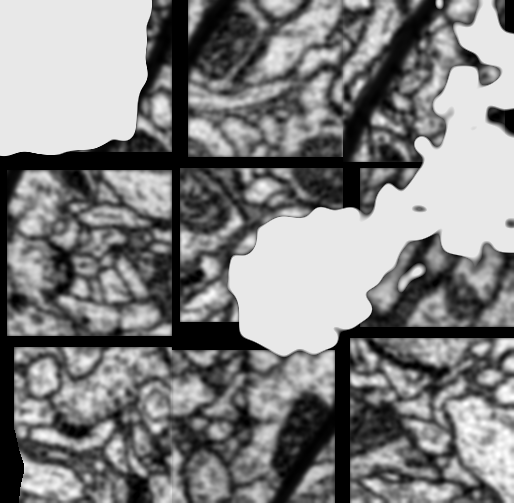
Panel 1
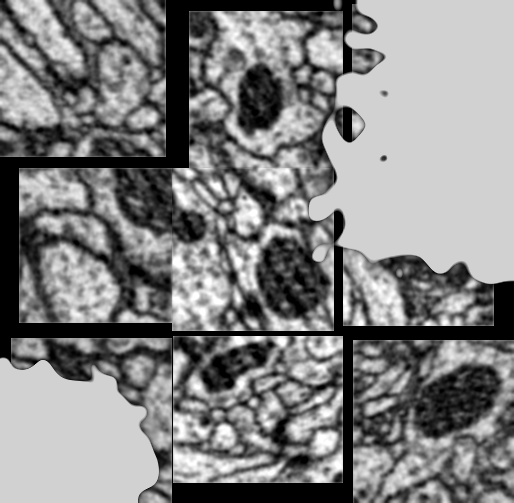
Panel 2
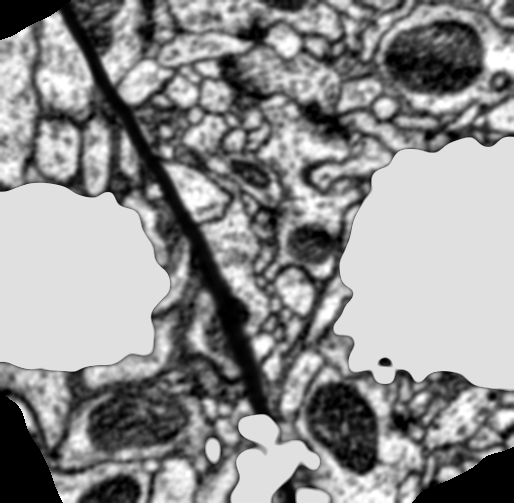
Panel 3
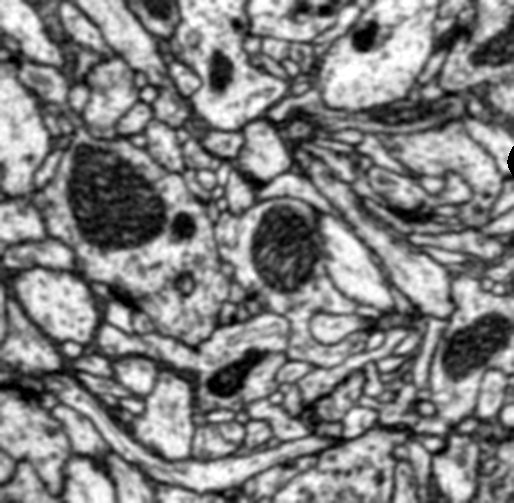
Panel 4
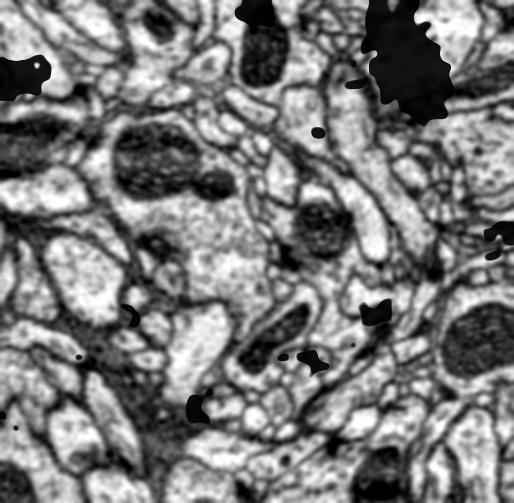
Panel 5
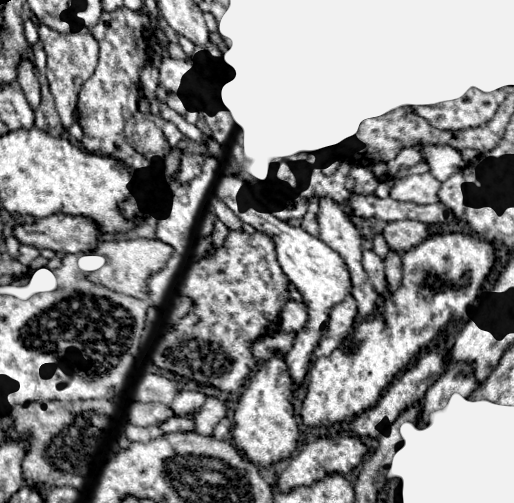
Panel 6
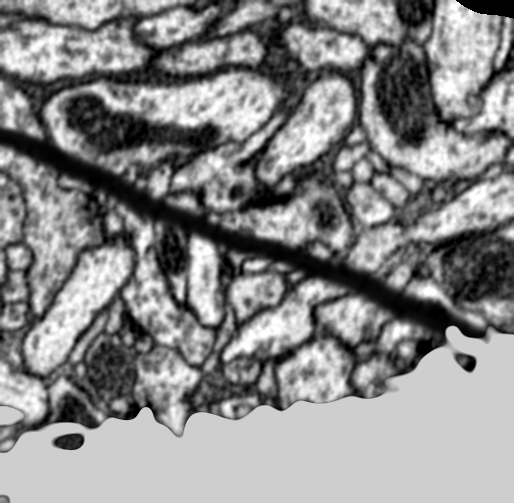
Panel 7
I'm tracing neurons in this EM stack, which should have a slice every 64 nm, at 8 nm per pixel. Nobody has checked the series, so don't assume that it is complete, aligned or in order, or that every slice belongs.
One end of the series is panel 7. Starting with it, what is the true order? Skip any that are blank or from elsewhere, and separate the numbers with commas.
7, 6, 1, 3, 5, 2, 4

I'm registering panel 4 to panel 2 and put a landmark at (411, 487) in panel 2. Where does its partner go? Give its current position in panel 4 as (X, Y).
(438, 436)

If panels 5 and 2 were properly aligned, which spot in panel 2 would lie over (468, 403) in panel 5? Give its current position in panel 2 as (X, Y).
(428, 467)

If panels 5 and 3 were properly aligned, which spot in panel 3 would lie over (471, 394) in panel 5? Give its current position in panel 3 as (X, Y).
(392, 15)

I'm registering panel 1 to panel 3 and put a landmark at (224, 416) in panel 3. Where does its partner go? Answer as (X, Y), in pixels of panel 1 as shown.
(267, 139)

